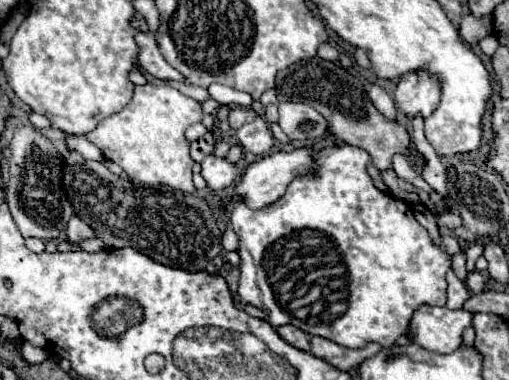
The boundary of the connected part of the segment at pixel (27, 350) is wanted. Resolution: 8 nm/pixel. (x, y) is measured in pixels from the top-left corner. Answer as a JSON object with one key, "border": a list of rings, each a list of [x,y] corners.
{"border":[[[23,342],[21,346],[21,352],[23,352],[23,358],[29,362],[29,364],[39,364],[47,358],[47,352],[43,348],[35,348],[31,342]]]}

